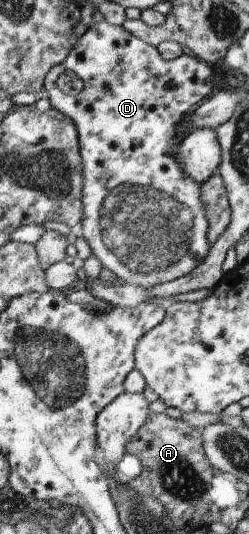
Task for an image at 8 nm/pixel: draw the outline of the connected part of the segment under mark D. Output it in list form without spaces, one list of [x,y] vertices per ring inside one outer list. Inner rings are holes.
[[[108,21],[90,25],[87,31],[77,38],[73,51],[60,64],[52,67],[49,70],[49,74],[45,76],[44,91],[50,101],[51,108],[65,113],[77,127],[82,160],[85,165],[85,216],[77,230],[87,240],[92,254],[100,260],[104,267],[112,270],[120,278],[121,282],[130,282],[130,284],[138,287],[166,284],[166,281],[180,278],[194,270],[209,254],[211,247],[208,239],[209,221],[205,215],[205,207],[201,203],[201,185],[185,175],[181,165],[175,160],[175,152],[172,150],[170,142],[172,142],[172,138],[176,136],[177,132],[174,124],[180,122],[182,116],[186,116],[206,96],[210,96],[212,90],[214,90],[214,72],[212,72],[212,68],[208,68],[206,61],[202,62],[202,59],[198,59],[194,55],[188,56],[184,54],[174,60],[166,60],[157,47],[136,38],[123,26],[119,27],[118,25],[110,24]],[[66,70],[70,70],[73,76],[84,81],[84,89],[76,96],[62,94],[56,88],[56,78],[66,72]]]

